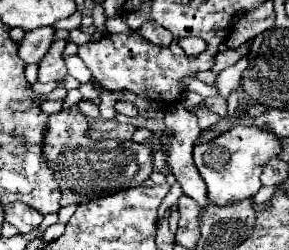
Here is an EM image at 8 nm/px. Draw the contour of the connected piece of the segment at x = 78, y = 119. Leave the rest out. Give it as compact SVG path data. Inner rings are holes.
M73 105L70 109L50 115L44 131L42 157L60 185L62 207L72 203L80 205L90 199L98 199L102 195L112 195L128 187L138 187L154 171L152 149L148 145L134 141L118 143L110 139L94 143L90 135L86 135L86 127L88 119L78 110L77 105Z

